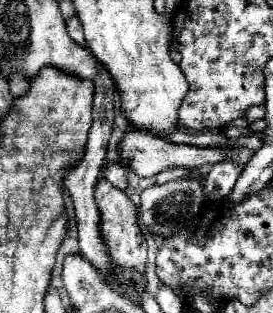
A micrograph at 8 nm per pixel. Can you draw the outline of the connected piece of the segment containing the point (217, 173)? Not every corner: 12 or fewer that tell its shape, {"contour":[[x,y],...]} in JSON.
{"contour":[[216,163],[206,175],[204,201],[224,199],[242,165]]}

